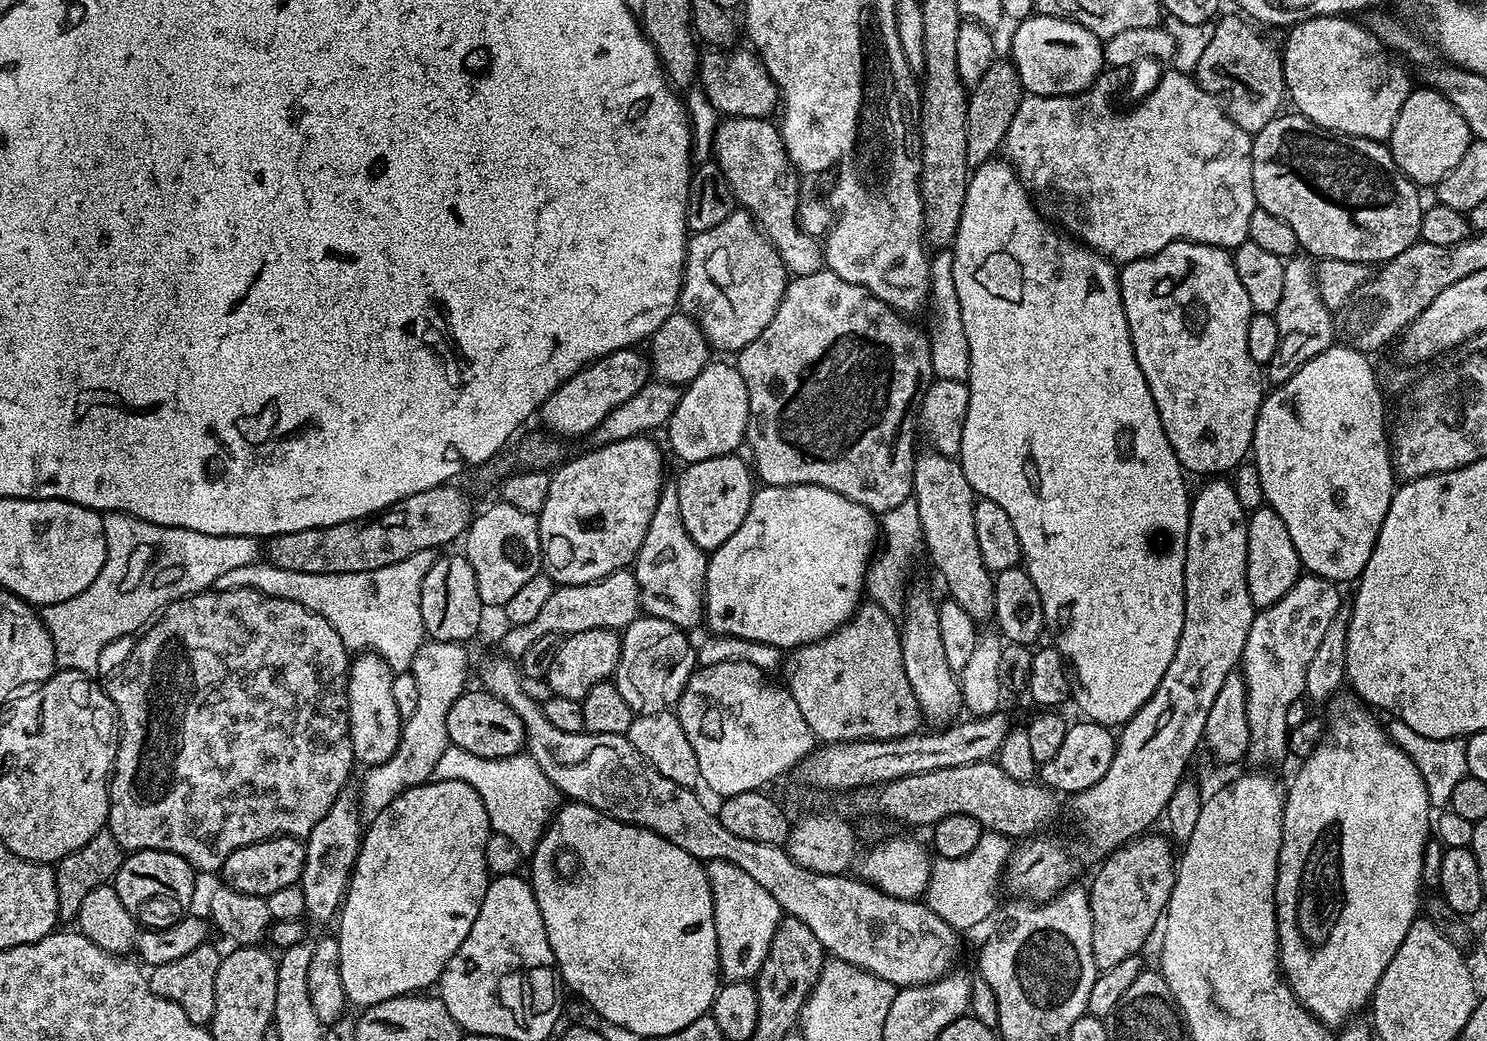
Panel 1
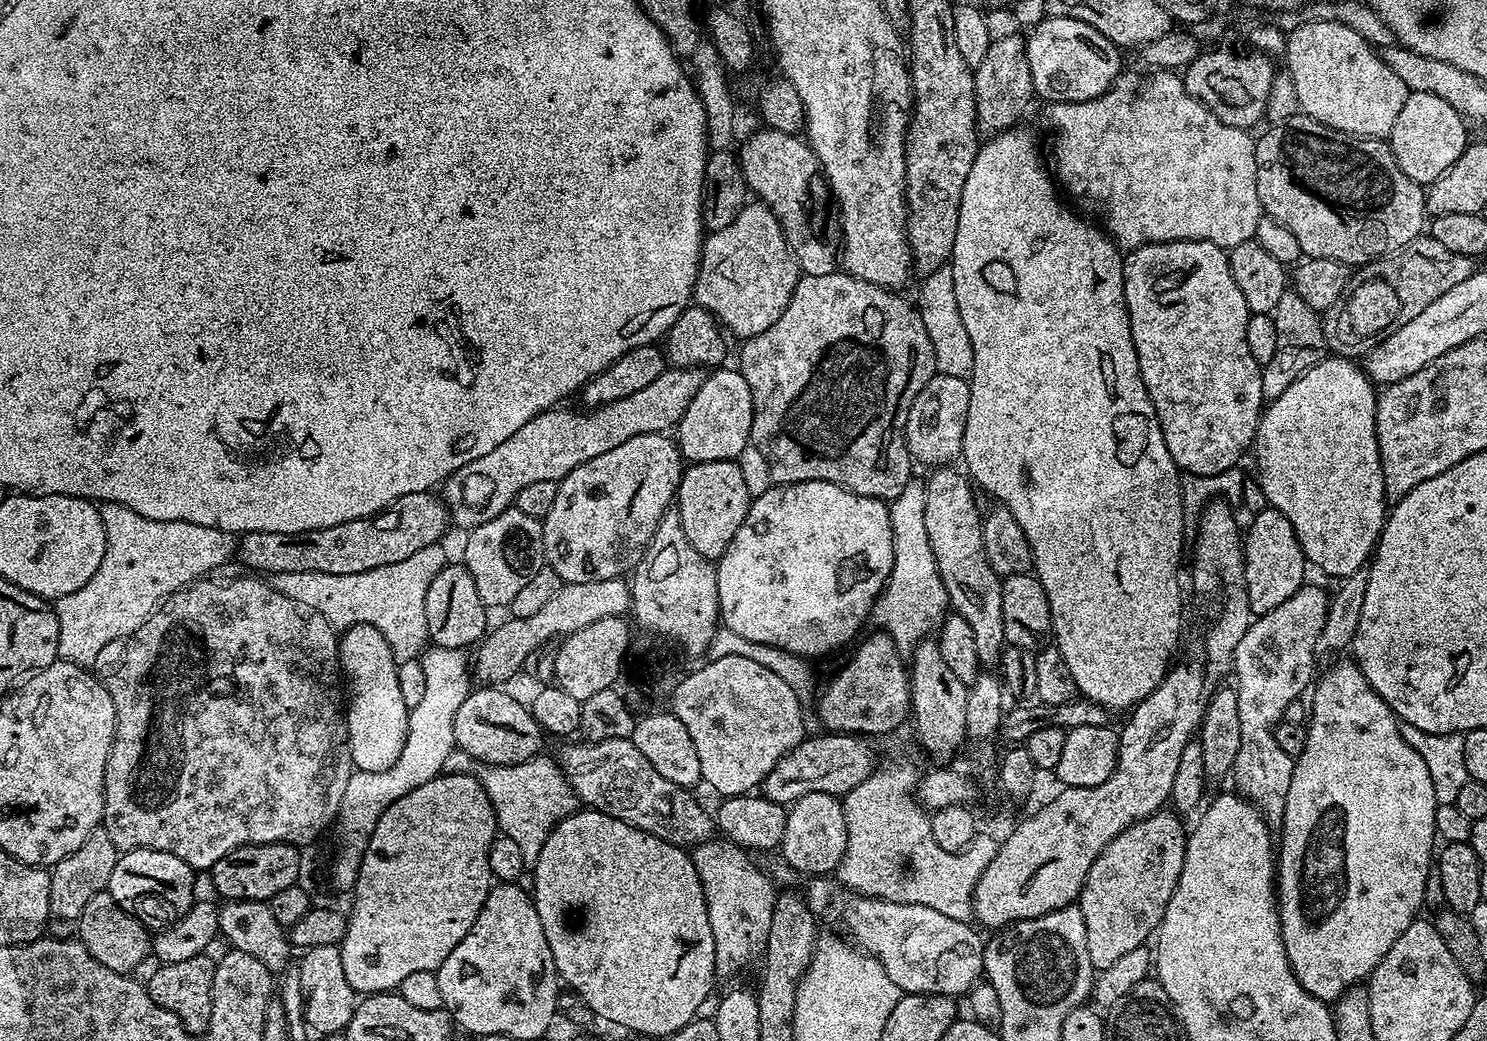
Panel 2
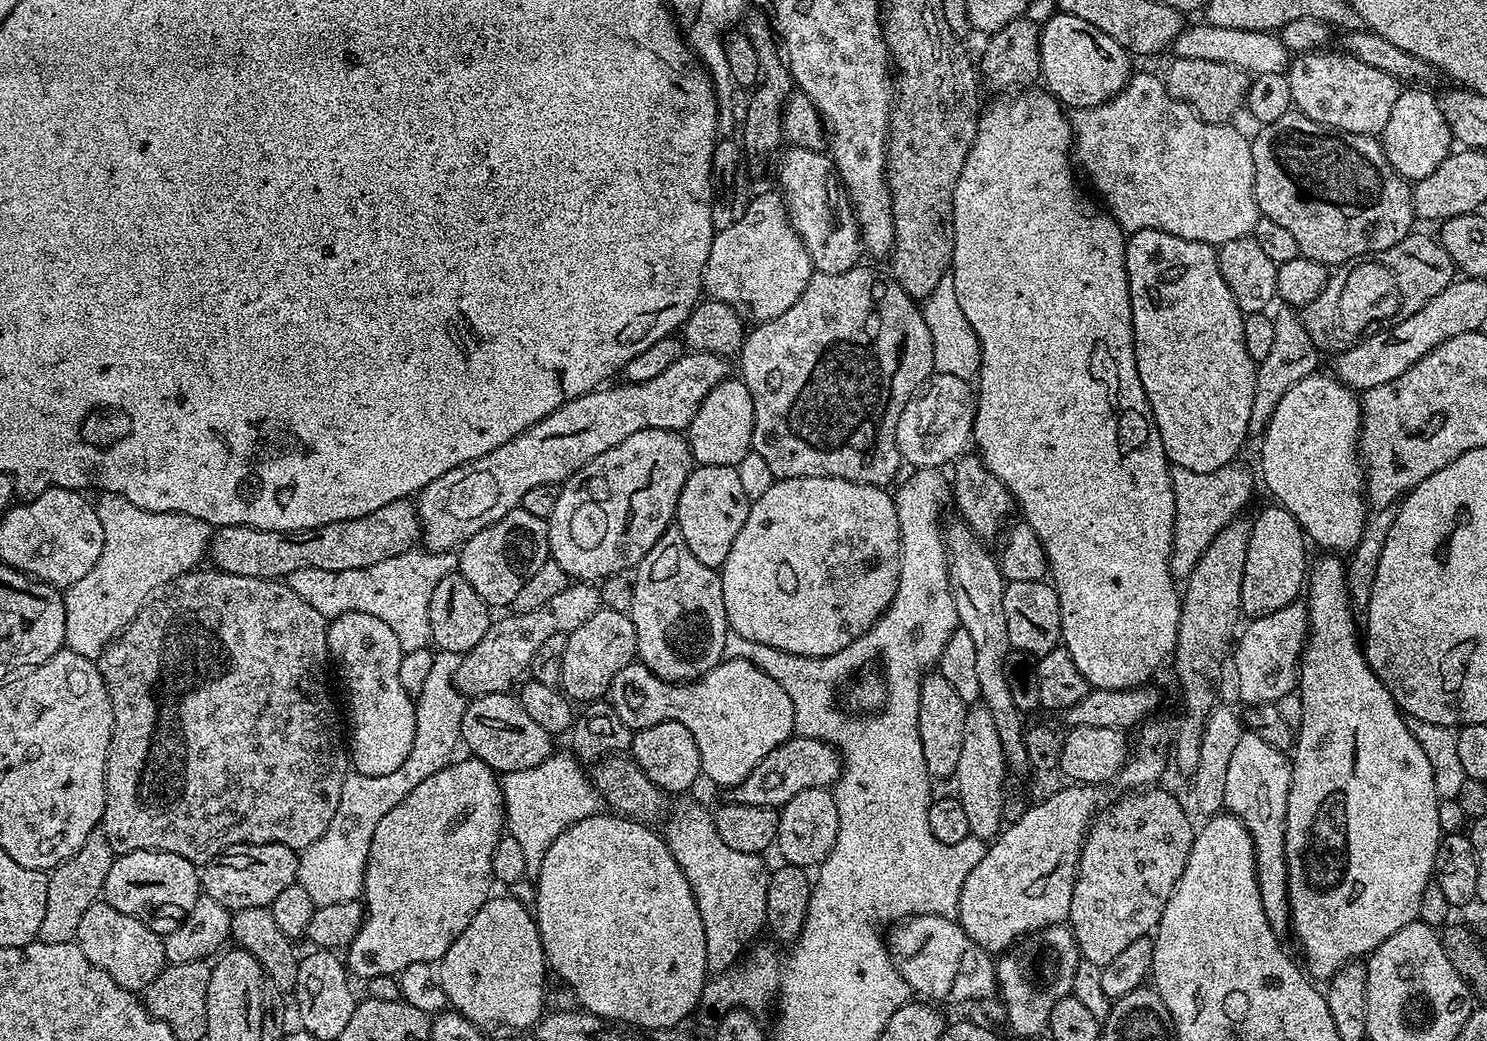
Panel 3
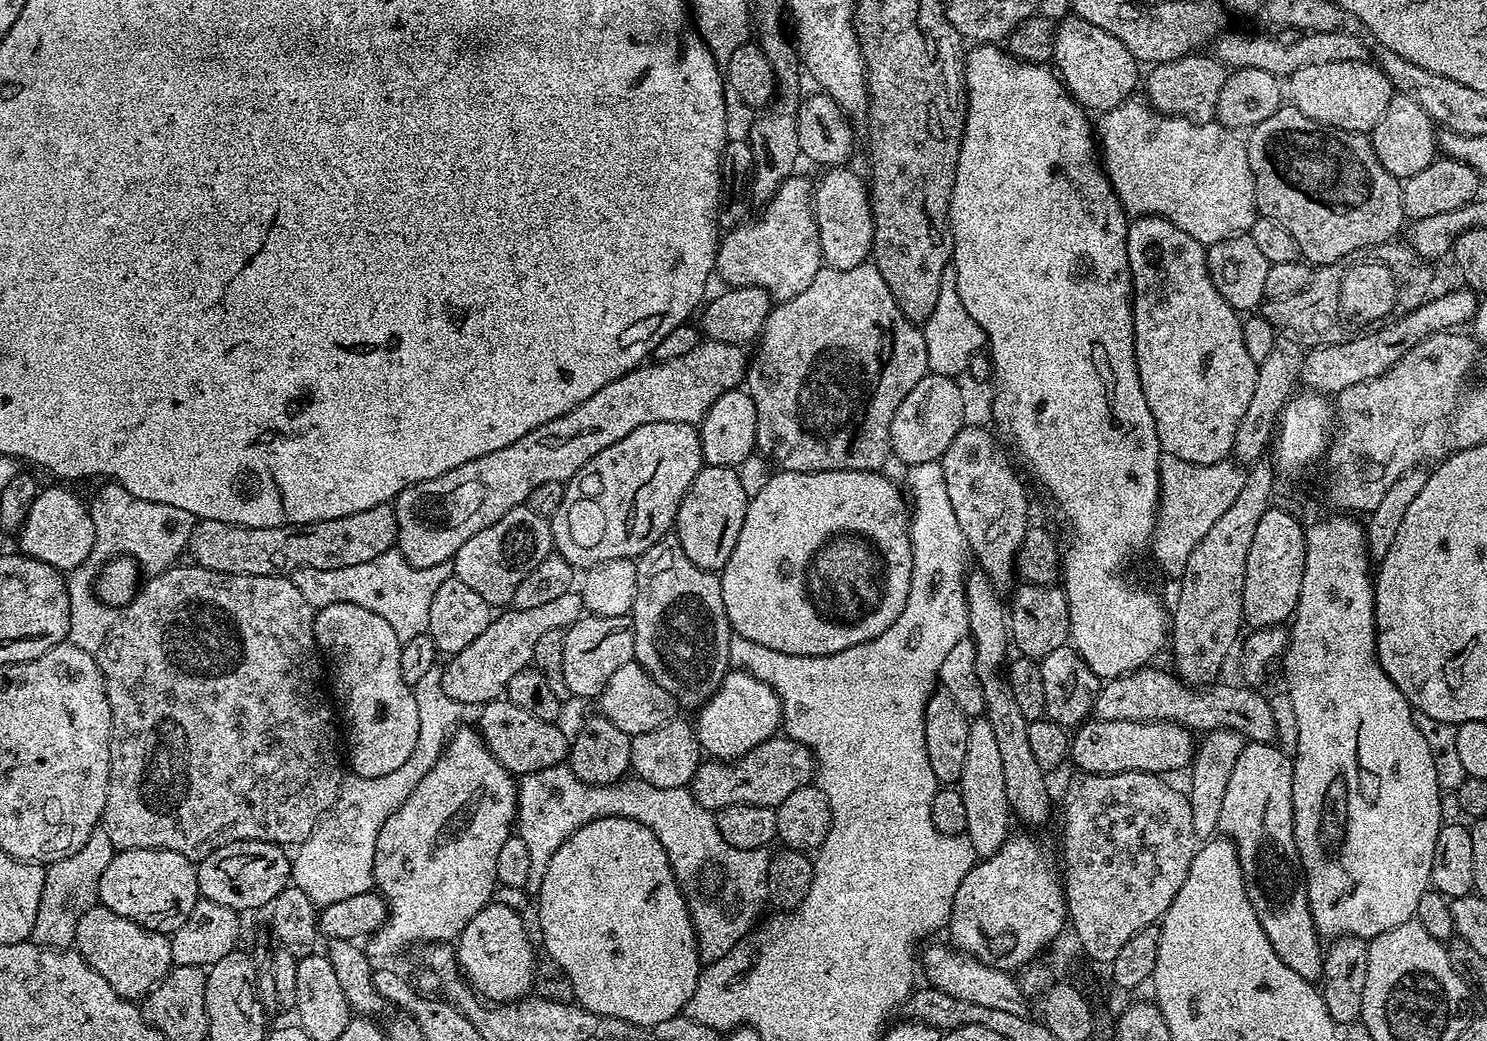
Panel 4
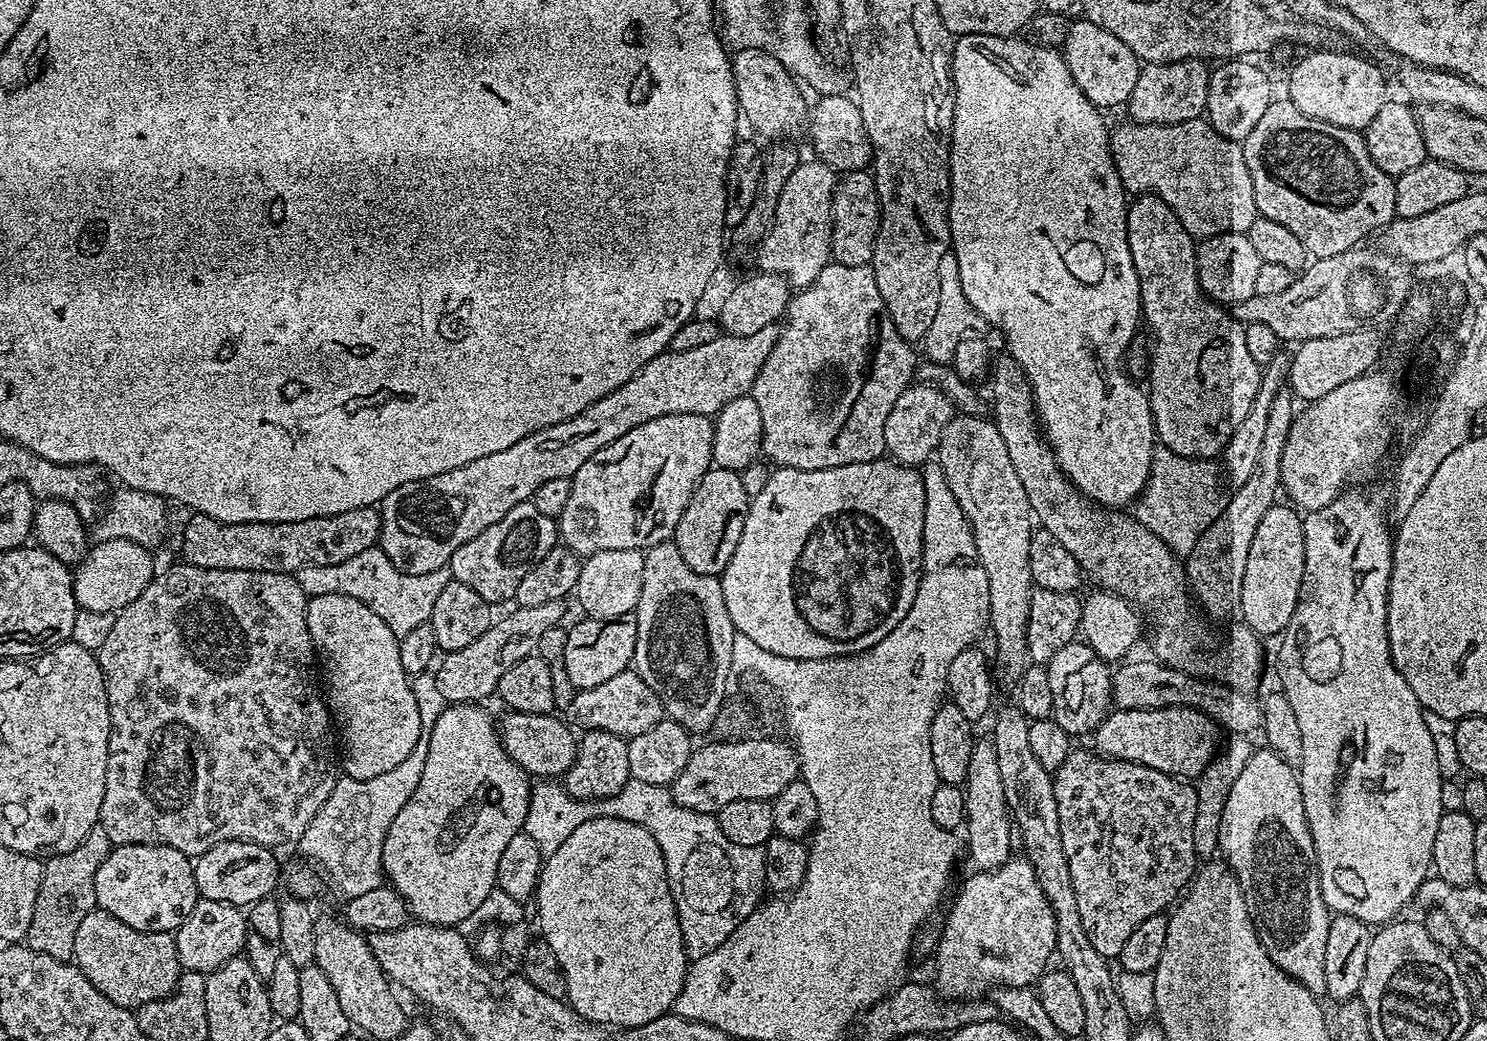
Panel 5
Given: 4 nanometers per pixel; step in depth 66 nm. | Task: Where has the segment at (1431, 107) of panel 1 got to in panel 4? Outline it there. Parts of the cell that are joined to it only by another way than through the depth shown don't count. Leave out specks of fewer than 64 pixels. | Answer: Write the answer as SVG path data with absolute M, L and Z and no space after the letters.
M1393 94L1390 106L1386 106L1386 114L1382 114L1373 126L1370 139L1374 154L1378 154L1378 162L1401 182L1418 174L1418 170L1426 170L1438 156L1437 125L1412 96Z

